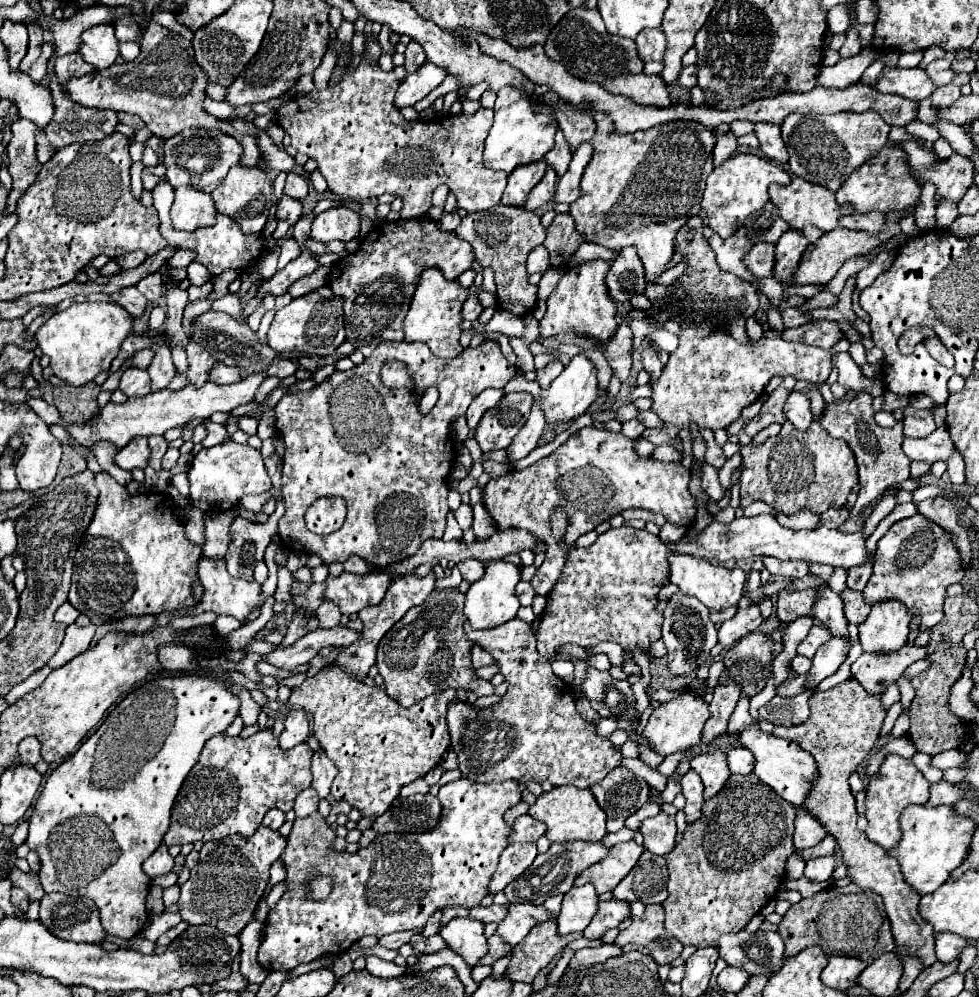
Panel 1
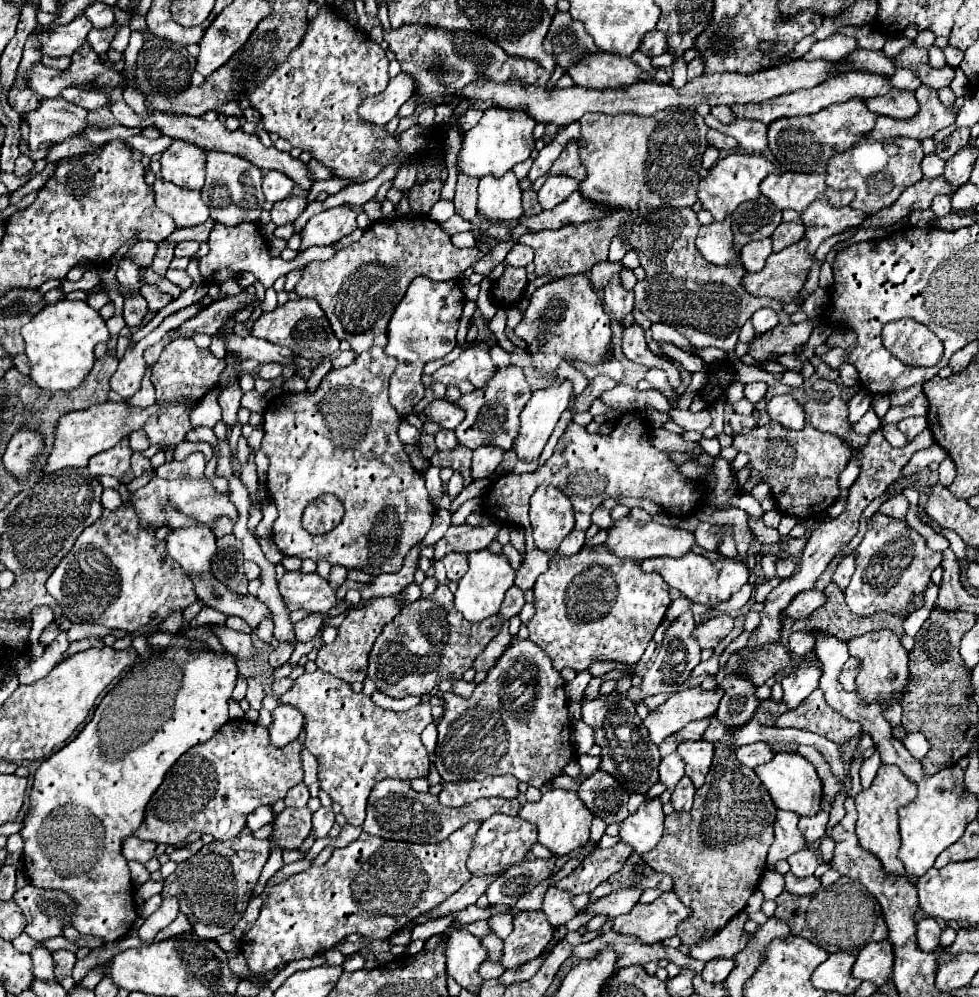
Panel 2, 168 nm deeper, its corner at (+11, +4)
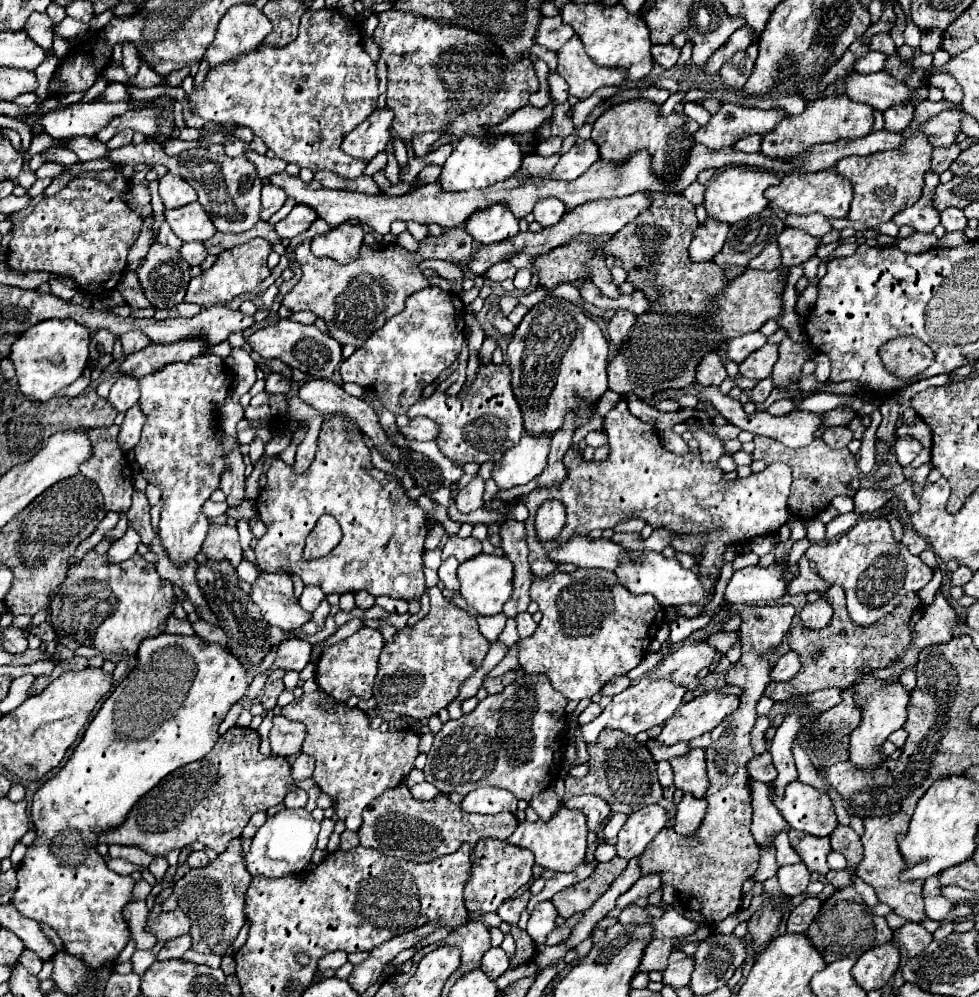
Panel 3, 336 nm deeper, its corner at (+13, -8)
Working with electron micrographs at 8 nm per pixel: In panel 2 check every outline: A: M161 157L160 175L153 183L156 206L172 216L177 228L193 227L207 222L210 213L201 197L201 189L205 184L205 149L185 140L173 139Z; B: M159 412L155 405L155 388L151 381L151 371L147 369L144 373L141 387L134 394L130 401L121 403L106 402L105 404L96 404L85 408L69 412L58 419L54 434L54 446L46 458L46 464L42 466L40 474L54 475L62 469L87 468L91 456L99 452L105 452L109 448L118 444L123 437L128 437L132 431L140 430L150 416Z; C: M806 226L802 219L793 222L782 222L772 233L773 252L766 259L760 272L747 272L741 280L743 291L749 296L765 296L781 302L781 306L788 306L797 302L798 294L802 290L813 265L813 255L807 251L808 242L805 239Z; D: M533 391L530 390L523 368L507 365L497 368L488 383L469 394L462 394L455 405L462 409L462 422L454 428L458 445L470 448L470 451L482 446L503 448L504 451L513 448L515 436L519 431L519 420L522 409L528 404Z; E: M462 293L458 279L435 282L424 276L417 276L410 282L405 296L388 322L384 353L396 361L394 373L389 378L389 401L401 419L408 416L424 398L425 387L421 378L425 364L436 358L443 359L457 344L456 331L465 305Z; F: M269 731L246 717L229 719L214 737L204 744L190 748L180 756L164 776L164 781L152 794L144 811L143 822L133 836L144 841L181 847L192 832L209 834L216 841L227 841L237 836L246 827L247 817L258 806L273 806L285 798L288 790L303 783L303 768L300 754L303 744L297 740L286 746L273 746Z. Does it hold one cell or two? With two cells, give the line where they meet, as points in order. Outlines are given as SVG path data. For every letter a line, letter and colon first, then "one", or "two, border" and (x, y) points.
A: two, border (159, 176), (178, 186), (200, 191)
B: two, border (127, 401), (128, 404), (136, 407), (154, 405)
C: two, border (804, 239), (802, 238), (773, 252)
D: one
E: one
F: one

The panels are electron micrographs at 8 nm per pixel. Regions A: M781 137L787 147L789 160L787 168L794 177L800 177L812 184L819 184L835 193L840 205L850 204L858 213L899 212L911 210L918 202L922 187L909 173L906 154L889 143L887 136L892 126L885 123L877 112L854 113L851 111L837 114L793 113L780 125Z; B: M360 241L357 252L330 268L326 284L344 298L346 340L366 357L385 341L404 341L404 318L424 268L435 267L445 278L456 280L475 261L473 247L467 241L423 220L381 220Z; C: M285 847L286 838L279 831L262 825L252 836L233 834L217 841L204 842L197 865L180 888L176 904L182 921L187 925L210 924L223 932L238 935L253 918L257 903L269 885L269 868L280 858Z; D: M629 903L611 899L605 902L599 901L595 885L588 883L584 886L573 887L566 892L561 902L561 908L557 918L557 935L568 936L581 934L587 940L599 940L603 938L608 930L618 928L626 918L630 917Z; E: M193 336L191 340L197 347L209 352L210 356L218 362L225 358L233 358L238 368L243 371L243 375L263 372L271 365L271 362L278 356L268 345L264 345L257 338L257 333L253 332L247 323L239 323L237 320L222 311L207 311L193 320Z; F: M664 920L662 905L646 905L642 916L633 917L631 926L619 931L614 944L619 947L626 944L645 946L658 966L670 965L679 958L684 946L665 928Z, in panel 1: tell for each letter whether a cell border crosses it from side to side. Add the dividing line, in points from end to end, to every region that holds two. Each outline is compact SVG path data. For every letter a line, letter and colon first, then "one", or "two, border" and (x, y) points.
A: two, border (888, 143), (873, 157), (857, 167), (844, 180), (835, 193)
B: one
C: one
D: two, border (599, 901), (597, 911), (582, 930), (582, 933)
E: one
F: one

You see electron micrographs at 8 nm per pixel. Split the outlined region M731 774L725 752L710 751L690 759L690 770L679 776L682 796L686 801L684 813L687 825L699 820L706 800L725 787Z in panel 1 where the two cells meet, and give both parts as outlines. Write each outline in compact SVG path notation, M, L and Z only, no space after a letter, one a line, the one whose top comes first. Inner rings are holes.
M710 751L690 759L690 769L695 770L704 787L704 800L710 800L725 787L732 774L726 763L726 753Z
M688 770L687 773L679 776L682 787L682 796L685 797L684 813L686 814L687 825L693 824L701 817L704 803L704 787L701 778L695 770Z

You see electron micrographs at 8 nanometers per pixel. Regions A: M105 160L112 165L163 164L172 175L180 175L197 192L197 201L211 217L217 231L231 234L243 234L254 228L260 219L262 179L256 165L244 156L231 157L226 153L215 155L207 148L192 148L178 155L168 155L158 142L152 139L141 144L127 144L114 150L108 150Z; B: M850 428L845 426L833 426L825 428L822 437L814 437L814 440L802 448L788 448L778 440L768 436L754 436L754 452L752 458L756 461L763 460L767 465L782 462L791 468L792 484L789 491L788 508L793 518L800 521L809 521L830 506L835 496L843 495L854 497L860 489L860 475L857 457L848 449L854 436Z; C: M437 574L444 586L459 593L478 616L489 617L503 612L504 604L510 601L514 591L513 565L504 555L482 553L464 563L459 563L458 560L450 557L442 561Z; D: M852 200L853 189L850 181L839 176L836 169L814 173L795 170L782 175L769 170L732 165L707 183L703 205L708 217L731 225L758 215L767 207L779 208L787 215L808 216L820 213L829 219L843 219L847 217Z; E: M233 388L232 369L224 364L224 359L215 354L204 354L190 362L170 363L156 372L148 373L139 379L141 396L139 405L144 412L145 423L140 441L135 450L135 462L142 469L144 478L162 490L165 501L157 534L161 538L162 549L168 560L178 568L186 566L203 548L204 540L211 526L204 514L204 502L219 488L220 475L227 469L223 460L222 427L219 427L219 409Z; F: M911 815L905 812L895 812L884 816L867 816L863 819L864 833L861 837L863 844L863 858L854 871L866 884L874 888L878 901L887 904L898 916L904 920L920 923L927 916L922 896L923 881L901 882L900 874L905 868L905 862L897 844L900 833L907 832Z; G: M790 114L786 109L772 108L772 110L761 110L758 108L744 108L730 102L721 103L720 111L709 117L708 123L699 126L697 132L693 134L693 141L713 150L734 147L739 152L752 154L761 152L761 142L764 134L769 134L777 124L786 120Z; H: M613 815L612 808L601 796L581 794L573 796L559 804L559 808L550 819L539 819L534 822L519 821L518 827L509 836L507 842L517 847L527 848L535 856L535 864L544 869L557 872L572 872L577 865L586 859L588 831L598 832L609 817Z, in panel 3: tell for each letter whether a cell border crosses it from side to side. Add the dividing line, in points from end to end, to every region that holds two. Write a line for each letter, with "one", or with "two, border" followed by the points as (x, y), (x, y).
A: one
B: two, border (820, 438), (834, 449), (846, 448)
C: two, border (459, 563), (456, 568), (459, 592)
D: two, border (782, 175), (778, 183), (770, 185), (763, 192), (769, 206)
E: one
F: one
G: two, border (763, 136), (758, 134), (745, 135), (733, 146)
H: two, border (563, 802), (566, 806), (580, 810), (585, 815), (586, 826), (589, 830)

